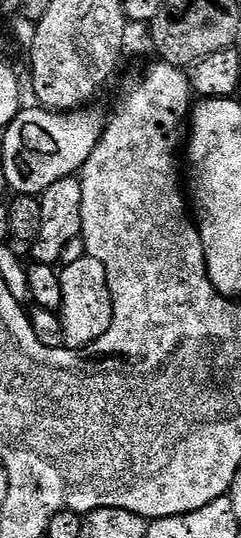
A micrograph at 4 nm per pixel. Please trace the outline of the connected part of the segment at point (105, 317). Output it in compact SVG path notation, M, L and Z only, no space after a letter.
M87 256L76 258L60 274L60 306L58 305L64 346L77 352L91 347L107 335L114 316L106 268Z

